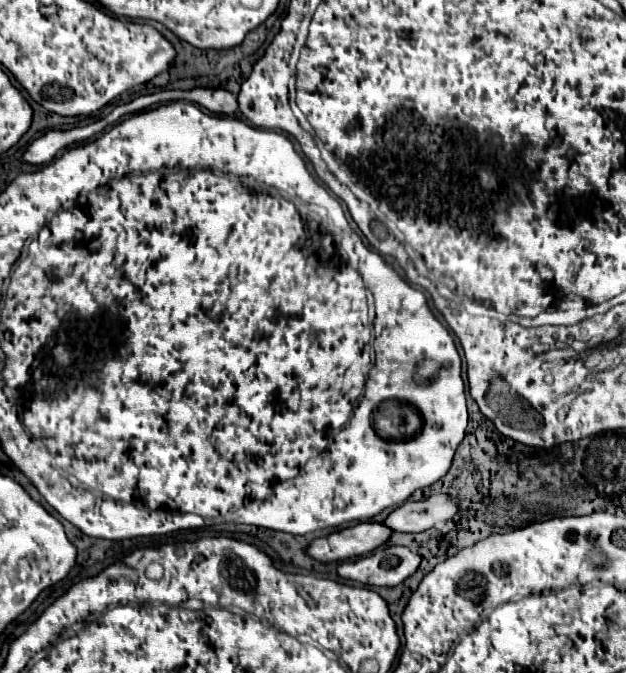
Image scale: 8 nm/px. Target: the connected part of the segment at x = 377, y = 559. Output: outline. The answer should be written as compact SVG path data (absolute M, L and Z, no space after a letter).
M385 547L377 549L369 557L361 557L355 561L345 561L337 567L337 573L343 579L359 581L363 585L375 587L393 587L411 577L421 565L421 557L409 547Z

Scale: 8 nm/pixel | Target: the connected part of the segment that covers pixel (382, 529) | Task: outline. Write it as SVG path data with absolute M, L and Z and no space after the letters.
M363 521L353 527L335 531L327 537L315 539L307 553L317 561L345 561L357 555L367 555L389 541L393 531L385 523Z

